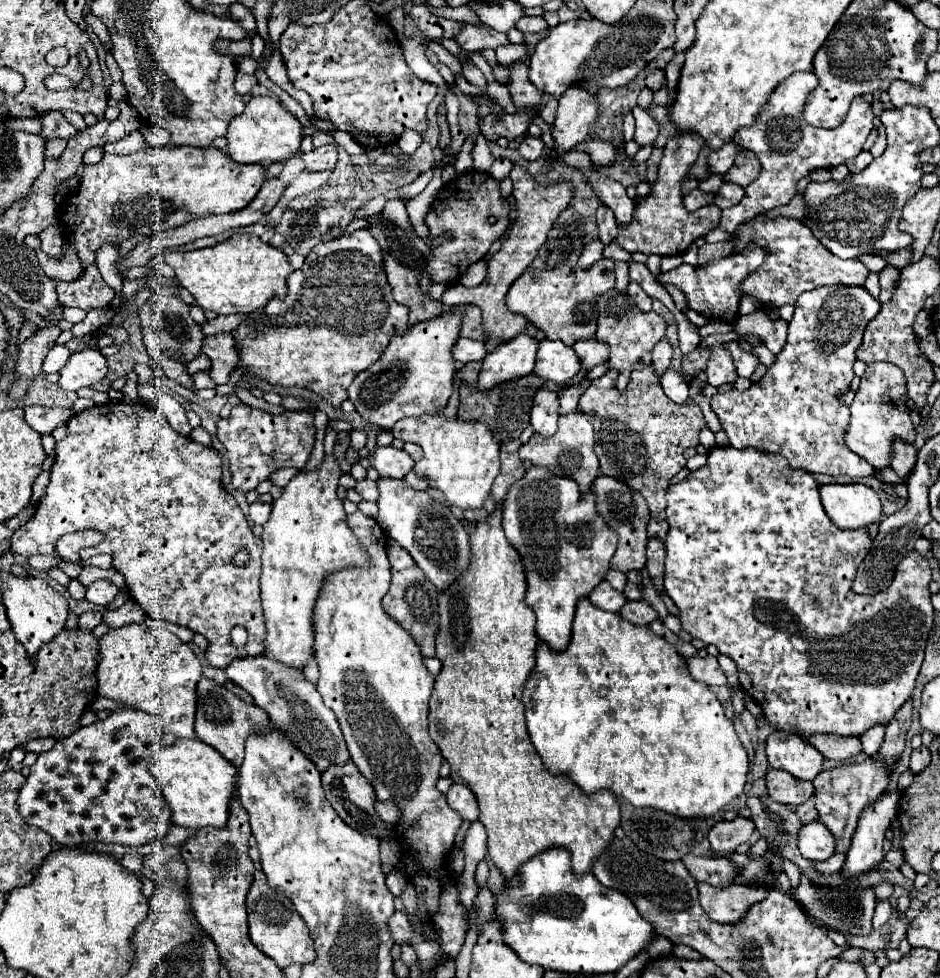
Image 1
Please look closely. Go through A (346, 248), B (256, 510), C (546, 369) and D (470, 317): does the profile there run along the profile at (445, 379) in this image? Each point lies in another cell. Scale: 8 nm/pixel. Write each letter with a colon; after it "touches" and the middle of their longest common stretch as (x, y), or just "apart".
A: touches (373, 362)
B: apart
C: apart
D: touches (460, 323)

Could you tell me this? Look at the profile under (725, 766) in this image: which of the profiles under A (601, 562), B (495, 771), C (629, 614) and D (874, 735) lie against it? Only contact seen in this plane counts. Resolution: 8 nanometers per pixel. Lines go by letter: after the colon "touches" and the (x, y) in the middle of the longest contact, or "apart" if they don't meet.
A: touches (571, 631)
B: touches (537, 750)
C: touches (629, 621)
D: apart

